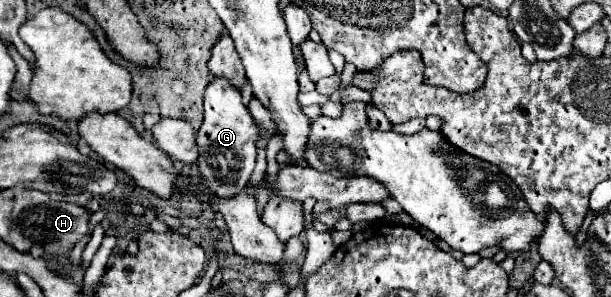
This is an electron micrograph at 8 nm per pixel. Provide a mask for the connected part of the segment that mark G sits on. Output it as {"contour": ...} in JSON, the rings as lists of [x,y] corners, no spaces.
{"contour":[[[214,77],[210,81],[204,93],[204,123],[196,135],[200,149],[198,165],[202,177],[206,185],[212,189],[212,193],[220,197],[230,197],[244,189],[254,171],[257,159],[258,130],[248,109],[242,105],[242,97],[238,97],[236,93],[240,91],[232,87],[230,81],[224,81],[224,77]]]}

